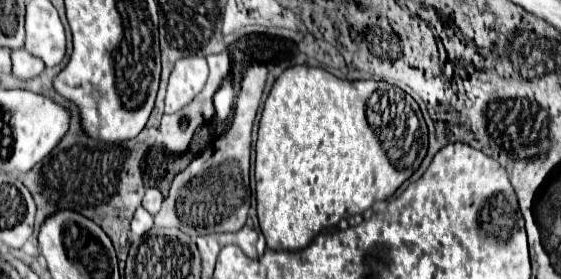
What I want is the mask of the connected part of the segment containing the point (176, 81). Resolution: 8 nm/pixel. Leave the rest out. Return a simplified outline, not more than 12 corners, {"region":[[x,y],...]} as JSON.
{"region":[[205,57],[175,63],[165,113],[177,113],[203,89]]}

